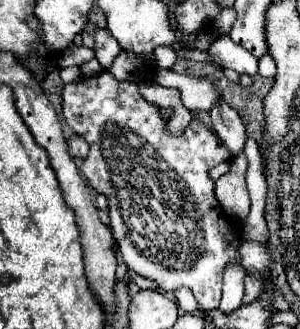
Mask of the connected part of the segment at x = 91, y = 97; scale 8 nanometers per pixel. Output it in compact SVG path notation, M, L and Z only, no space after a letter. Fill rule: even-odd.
M107 71L65 85L61 97L67 125L89 143L89 153L79 169L87 183L107 197L109 227L125 265L143 277L153 275L159 287L167 293L185 285L193 291L203 309L217 309L221 301L223 269L229 263L241 261L237 251L241 235L237 223L221 209L221 203L215 197L215 181L209 177L209 171L215 165L229 161L233 157L231 151L201 119L193 119L181 135L169 135L165 131L167 119L155 105L149 105L141 97L139 87L135 83L117 81Z

